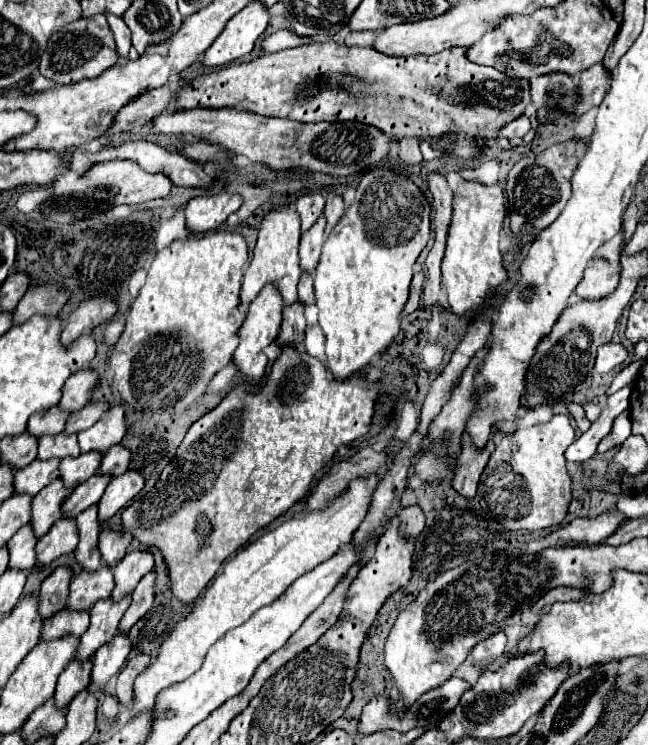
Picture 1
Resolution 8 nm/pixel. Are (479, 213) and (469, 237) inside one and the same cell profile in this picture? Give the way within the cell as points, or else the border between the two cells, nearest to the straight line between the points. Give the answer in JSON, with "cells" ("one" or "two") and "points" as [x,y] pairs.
{"cells":"one","points":[[467,237]]}

